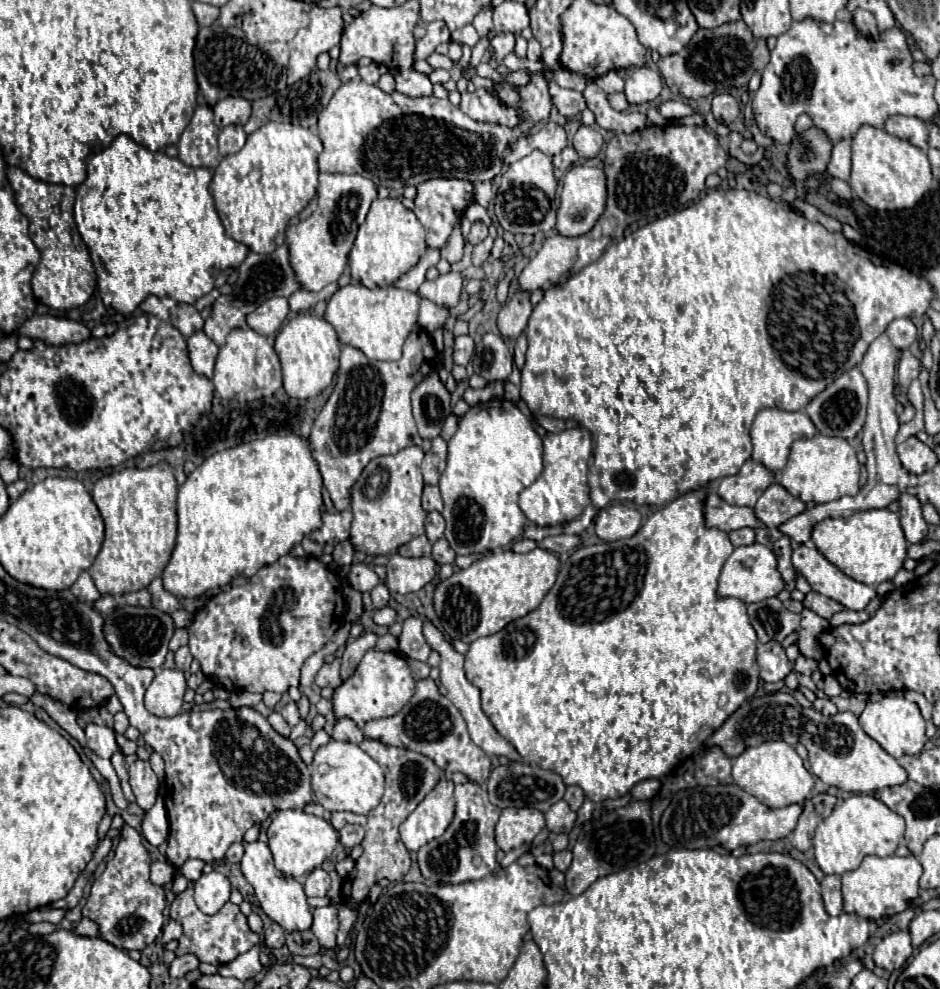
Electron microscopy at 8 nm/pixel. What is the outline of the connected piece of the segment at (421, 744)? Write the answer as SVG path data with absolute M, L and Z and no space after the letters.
M422 679L416 683L416 693L410 703L396 713L394 717L368 721L362 729L368 739L382 741L386 745L410 749L414 753L430 757L442 771L446 773L464 773L474 783L484 783L490 775L490 757L472 743L466 723L460 711L452 705L448 697L444 697L432 679Z

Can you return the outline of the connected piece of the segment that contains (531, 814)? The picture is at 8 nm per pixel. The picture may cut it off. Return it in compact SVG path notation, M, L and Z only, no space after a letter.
M504 809L496 823L496 843L502 851L520 847L522 843L532 843L532 839L544 829L546 819L542 811L524 809Z

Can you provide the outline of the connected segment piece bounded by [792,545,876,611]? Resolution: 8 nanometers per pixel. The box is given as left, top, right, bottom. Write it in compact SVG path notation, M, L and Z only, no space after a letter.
M796 545L792 563L796 571L808 579L810 587L816 593L842 603L846 609L862 611L870 603L870 599L876 597L876 591L870 585L858 583L844 575L814 547Z

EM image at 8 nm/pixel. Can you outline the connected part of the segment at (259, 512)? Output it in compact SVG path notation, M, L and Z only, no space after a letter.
M288 433L288 435L266 435L264 439L256 439L250 443L242 443L236 445L232 449L224 449L212 457L208 457L200 467L196 467L184 485L178 487L178 539L176 539L176 547L172 551L172 557L162 573L164 579L164 587L168 591L172 591L172 595L176 597L198 597L202 593L206 593L208 589L216 589L216 587L224 587L228 585L234 577L252 577L260 567L264 565L272 565L276 563L280 557L288 555L290 549L298 543L302 543L302 539L306 535L310 535L312 531L318 531L322 527L322 475L318 469L318 463L312 455L312 447L308 439L302 439L296 433Z

